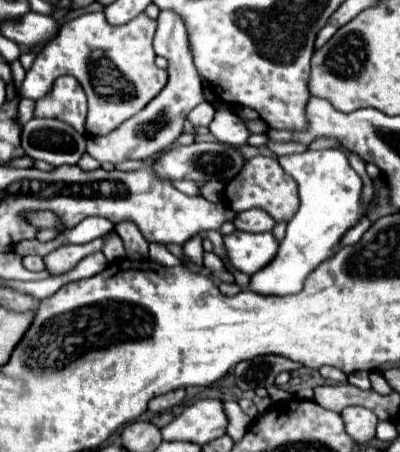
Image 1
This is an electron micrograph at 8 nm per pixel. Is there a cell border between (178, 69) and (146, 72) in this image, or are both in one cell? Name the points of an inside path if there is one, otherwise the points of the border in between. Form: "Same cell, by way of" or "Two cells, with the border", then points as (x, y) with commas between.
Two cells, with the border (98, 136), (107, 135), (109, 132), (112, 132), (125, 120), (138, 114), (155, 96), (158, 96), (159, 92), (167, 85), (169, 79), (167, 69)

